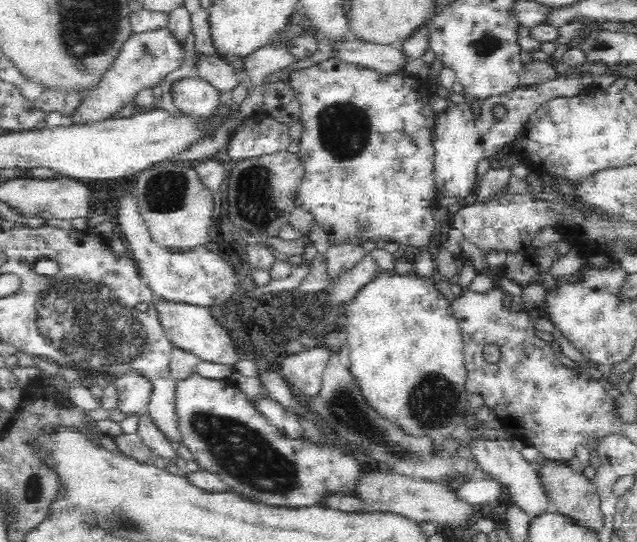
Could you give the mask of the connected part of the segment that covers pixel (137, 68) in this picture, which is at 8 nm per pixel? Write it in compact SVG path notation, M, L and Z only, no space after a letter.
M169 27L133 33L124 43L121 52L105 71L95 87L86 92L83 106L79 114L73 114L73 123L89 122L110 118L110 114L121 105L135 99L135 95L143 89L157 86L167 74L183 64L187 56L185 43L179 35Z

